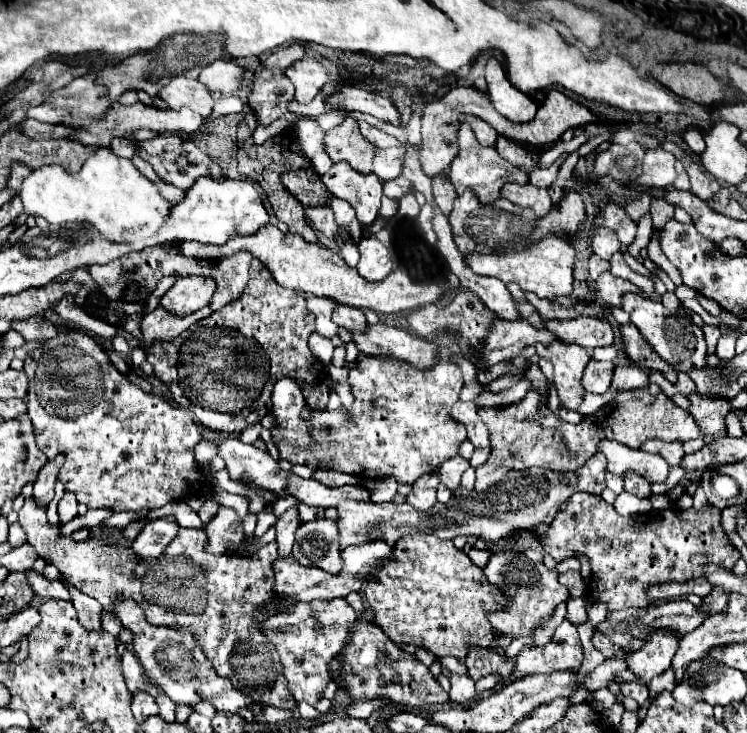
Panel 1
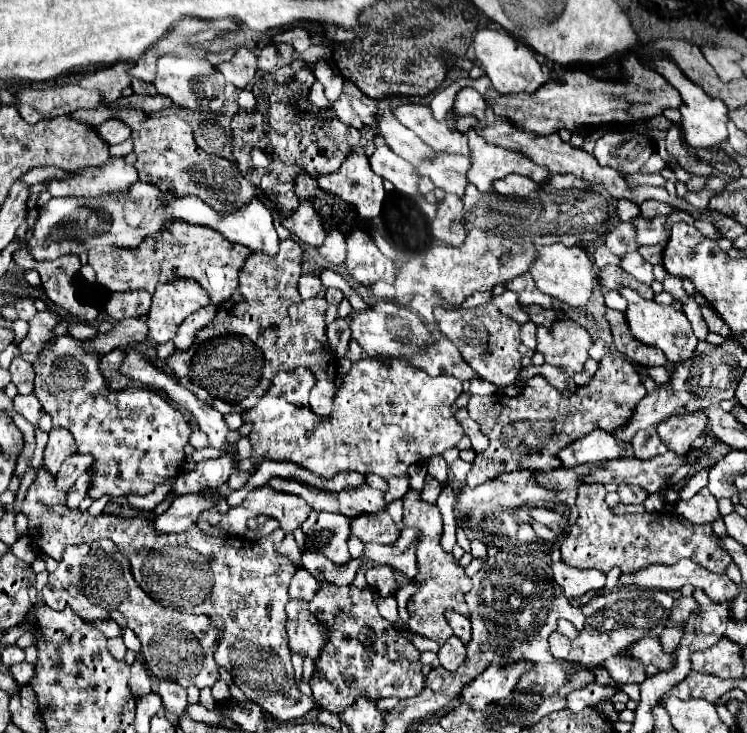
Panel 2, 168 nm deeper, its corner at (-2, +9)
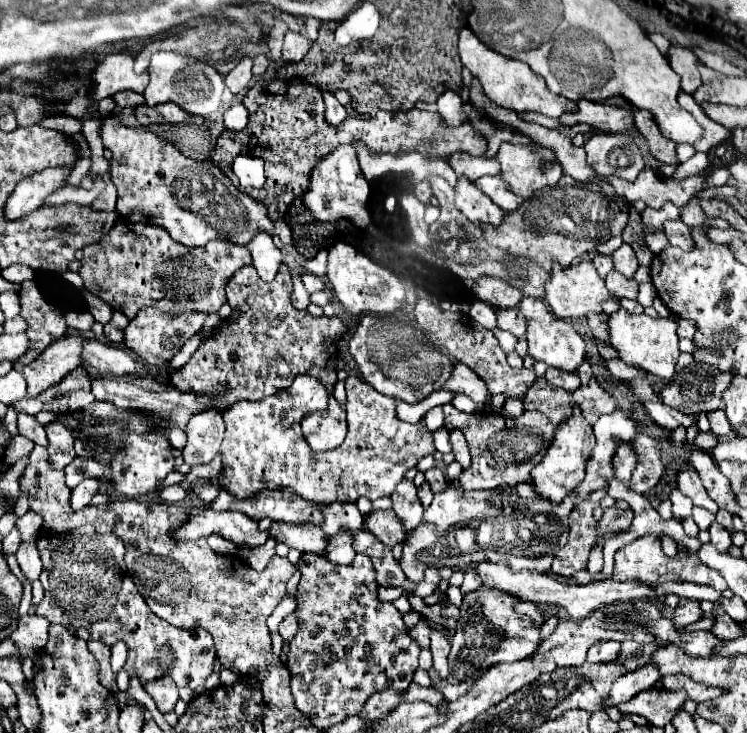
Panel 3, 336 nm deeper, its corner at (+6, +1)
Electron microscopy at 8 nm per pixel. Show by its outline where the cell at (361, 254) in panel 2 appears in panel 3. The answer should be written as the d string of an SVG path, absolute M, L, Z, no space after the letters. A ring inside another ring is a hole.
M336 242L330 248L326 276L334 288L334 294L340 300L340 304L354 316L392 314L392 312L400 310L400 306L404 302L404 282L394 272L372 262L368 256L364 256L362 252L358 252L354 246L350 246L346 242Z

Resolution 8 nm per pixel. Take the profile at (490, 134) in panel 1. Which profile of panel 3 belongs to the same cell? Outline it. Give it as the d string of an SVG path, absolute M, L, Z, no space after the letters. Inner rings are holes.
M444 90L442 96L438 96L438 112L444 118L444 122L448 126L460 126L462 122L468 120L468 114L464 110L464 102L460 98L458 92L452 90Z

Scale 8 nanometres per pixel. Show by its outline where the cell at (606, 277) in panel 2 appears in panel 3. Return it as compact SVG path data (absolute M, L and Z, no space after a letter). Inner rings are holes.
M610 272L606 276L606 288L614 300L622 298L636 298L638 296L638 284L630 278L624 278L618 272Z

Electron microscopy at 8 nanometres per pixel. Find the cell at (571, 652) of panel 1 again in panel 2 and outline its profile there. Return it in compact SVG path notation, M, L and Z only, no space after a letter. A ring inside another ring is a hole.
M526 660L506 662L504 668L498 664L490 664L472 684L464 686L460 692L460 702L480 710L496 700L508 700L512 696L512 688L516 688L516 680L520 678L520 668L530 664Z

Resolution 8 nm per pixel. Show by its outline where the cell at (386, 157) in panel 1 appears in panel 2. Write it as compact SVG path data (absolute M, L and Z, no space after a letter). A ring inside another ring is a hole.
M436 154L432 162L424 162L420 166L420 174L428 176L434 186L456 194L458 198L464 196L464 190L468 186L466 172L470 170L470 158L468 156L448 156L448 154Z

